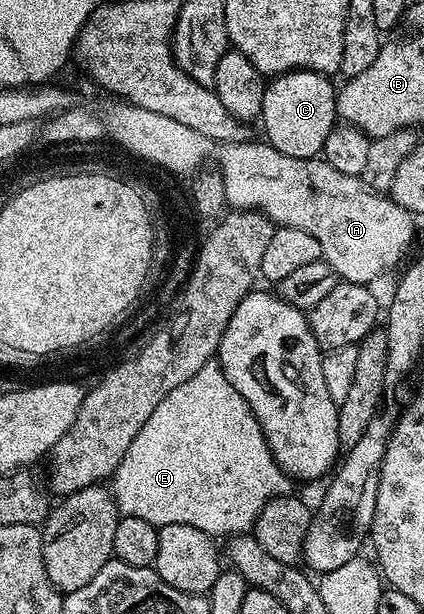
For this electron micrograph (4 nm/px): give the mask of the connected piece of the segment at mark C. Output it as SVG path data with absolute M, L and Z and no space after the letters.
M293 69L290 73L273 76L267 82L260 117L264 121L264 133L267 144L272 145L282 155L291 157L319 158L324 152L326 135L336 128L337 86L331 85L323 73L309 69Z

